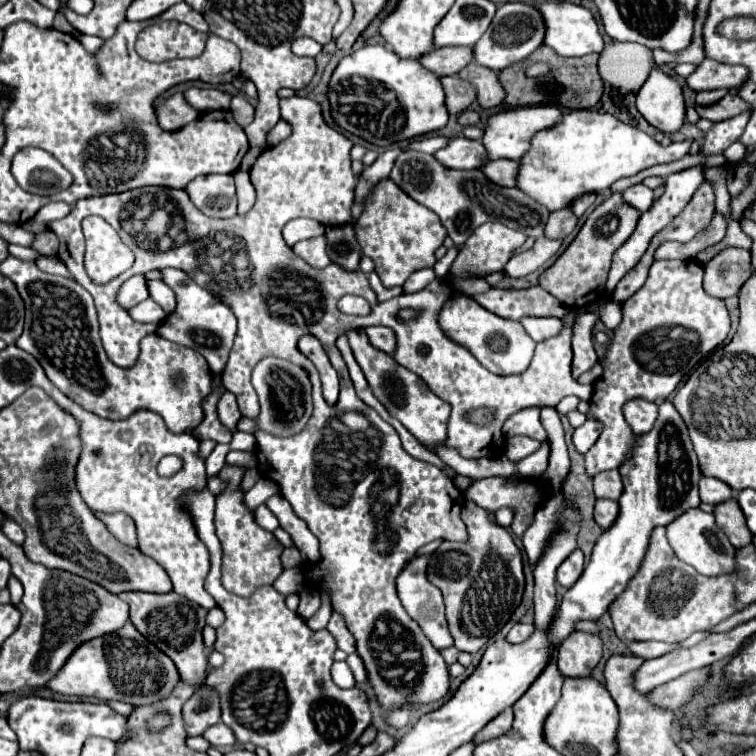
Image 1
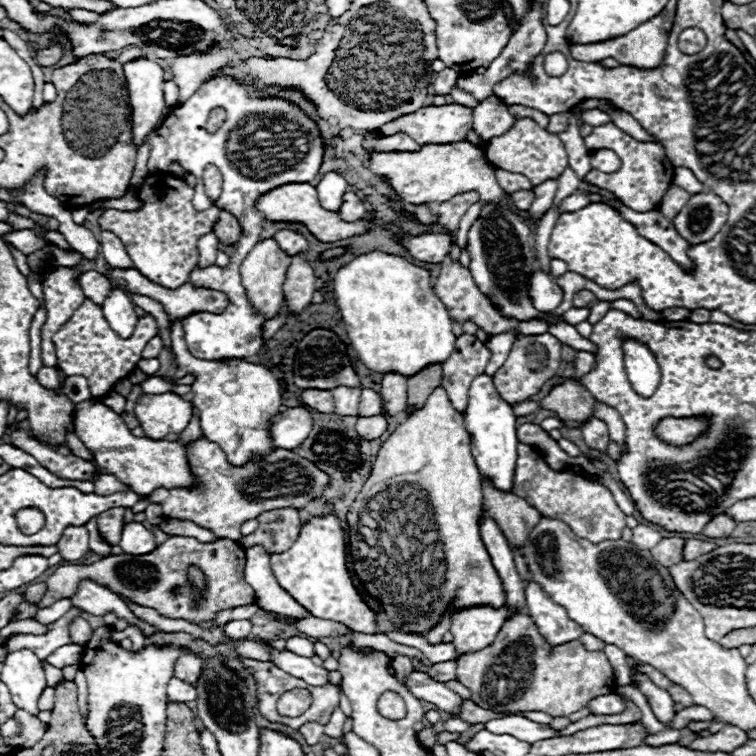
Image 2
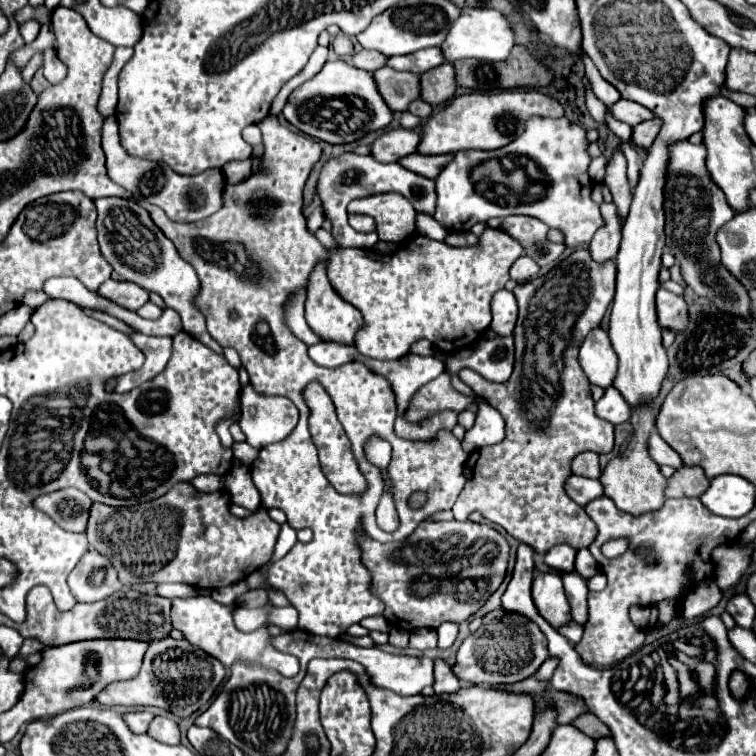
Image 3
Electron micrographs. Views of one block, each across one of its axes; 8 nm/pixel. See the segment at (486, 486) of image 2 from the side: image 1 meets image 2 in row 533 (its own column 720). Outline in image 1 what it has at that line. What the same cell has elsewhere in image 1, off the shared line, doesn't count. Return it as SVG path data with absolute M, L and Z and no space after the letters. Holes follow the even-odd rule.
M730 498L728 502L716 504L714 516L716 516L716 526L720 526L720 530L724 530L724 534L732 542L732 546L742 548L752 542L752 532L748 530L744 514L734 498Z

